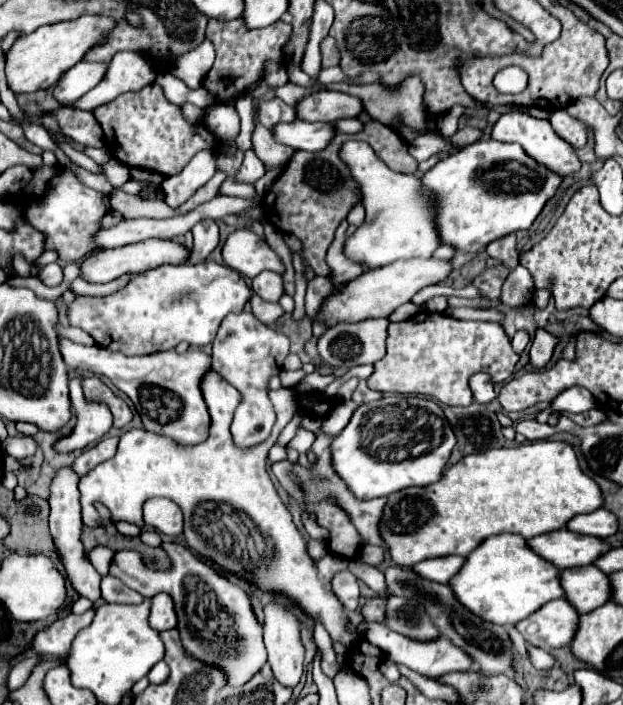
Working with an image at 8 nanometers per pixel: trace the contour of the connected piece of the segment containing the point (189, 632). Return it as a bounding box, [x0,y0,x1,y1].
[109,543,267,687]

